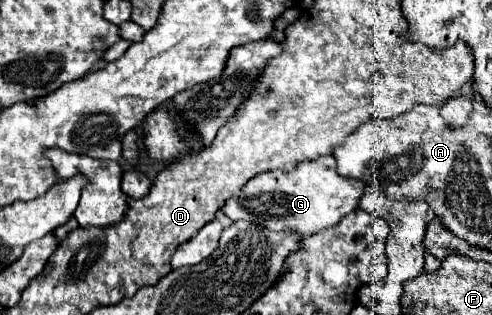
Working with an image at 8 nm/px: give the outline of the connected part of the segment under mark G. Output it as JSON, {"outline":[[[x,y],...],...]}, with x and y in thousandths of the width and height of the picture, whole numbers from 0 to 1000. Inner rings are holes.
{"outline":[[[650,495],[614,514],[598,546],[537,546],[500,578],[492,622],[455,648],[455,673],[472,698],[528,711],[557,737],[602,730],[610,749],[630,749],[683,717],[699,686],[728,667],[740,622],[740,571],[695,565],[679,533],[679,495]]]}

